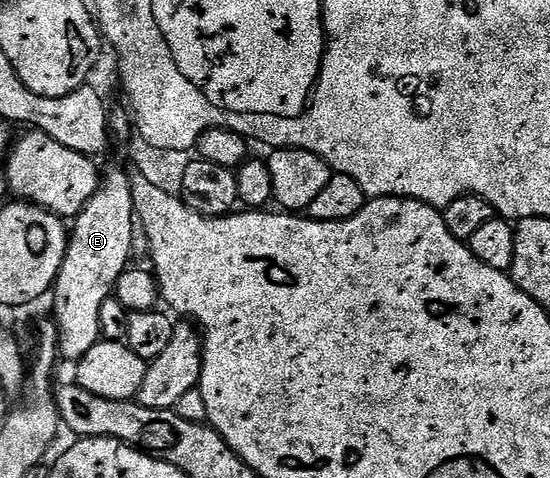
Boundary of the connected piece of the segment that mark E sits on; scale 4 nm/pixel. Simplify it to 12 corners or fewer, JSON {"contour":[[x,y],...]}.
{"contour":[[124,171],[71,224],[54,284],[60,353],[102,336],[98,309],[128,270],[138,199]]}

